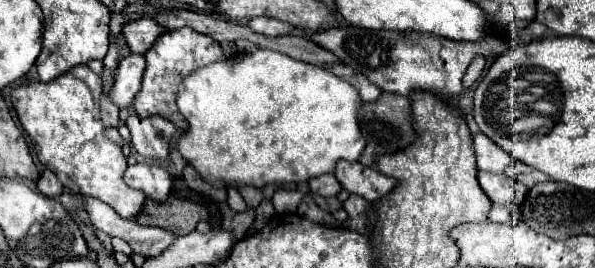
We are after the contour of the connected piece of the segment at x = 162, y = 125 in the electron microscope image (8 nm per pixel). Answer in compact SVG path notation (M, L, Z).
M136 114L126 120L132 134L134 150L144 156L158 160L162 164L170 162L170 138L176 126L164 118L138 118Z

